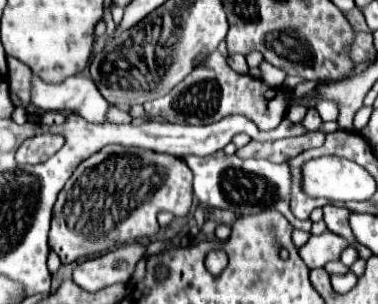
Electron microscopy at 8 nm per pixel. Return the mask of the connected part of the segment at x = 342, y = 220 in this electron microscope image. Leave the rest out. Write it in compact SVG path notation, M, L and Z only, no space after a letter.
M327 204L327 206L323 206L323 214L325 214L323 220L325 220L325 224L327 224L327 228L331 232L343 236L349 244L355 244L357 242L353 230L349 226L349 214L351 214L351 210L339 208L339 206L333 206L333 204Z

